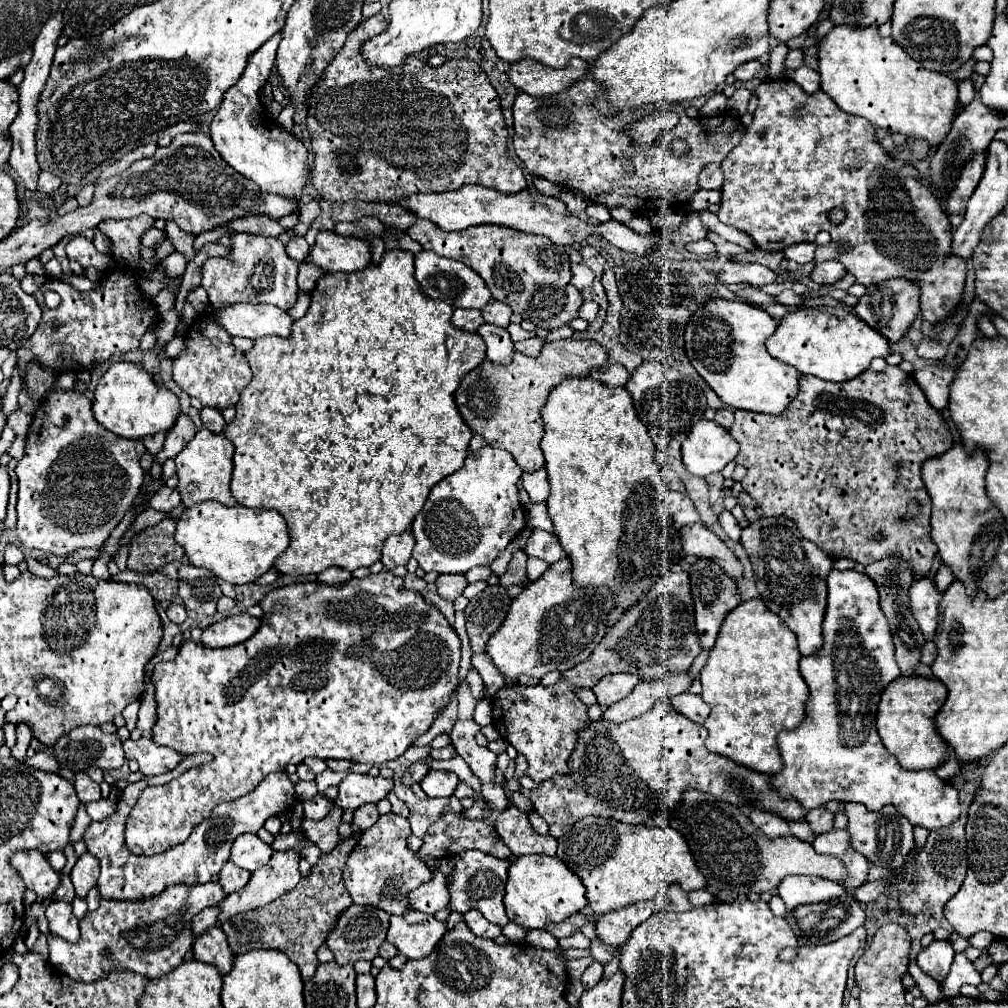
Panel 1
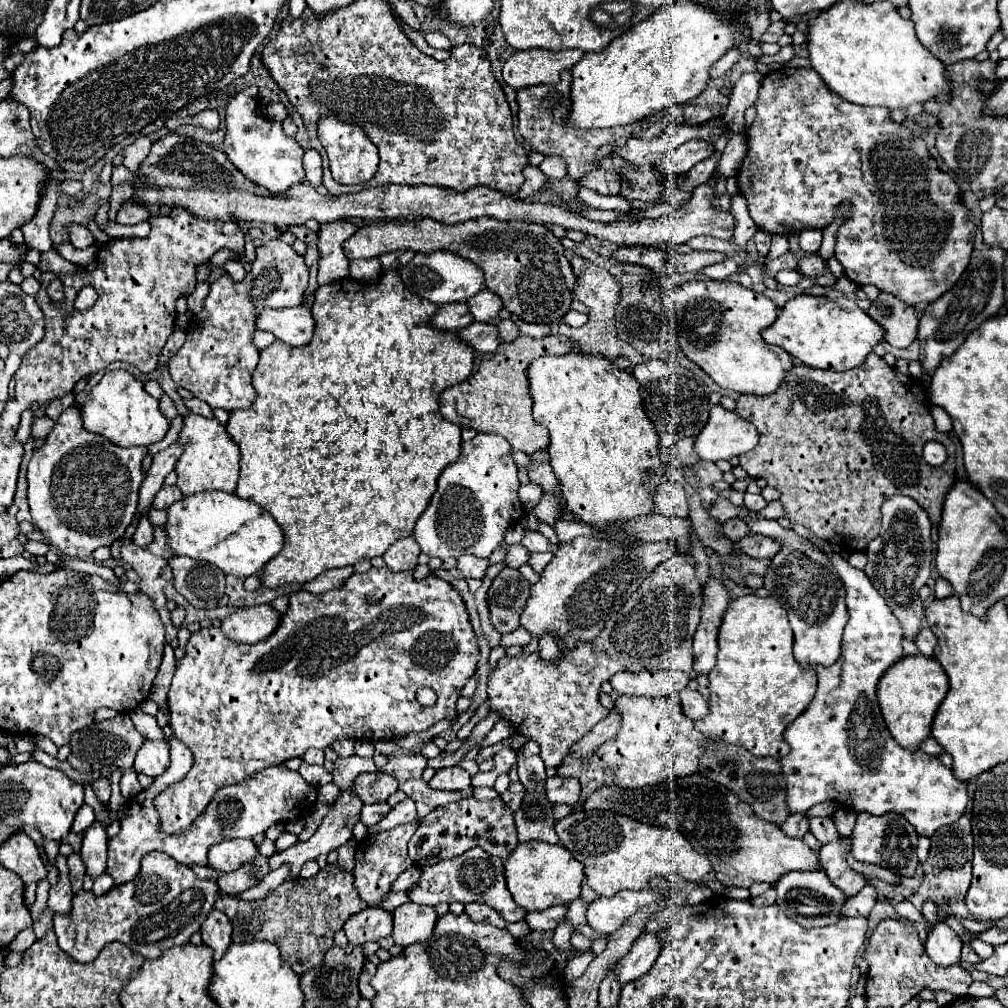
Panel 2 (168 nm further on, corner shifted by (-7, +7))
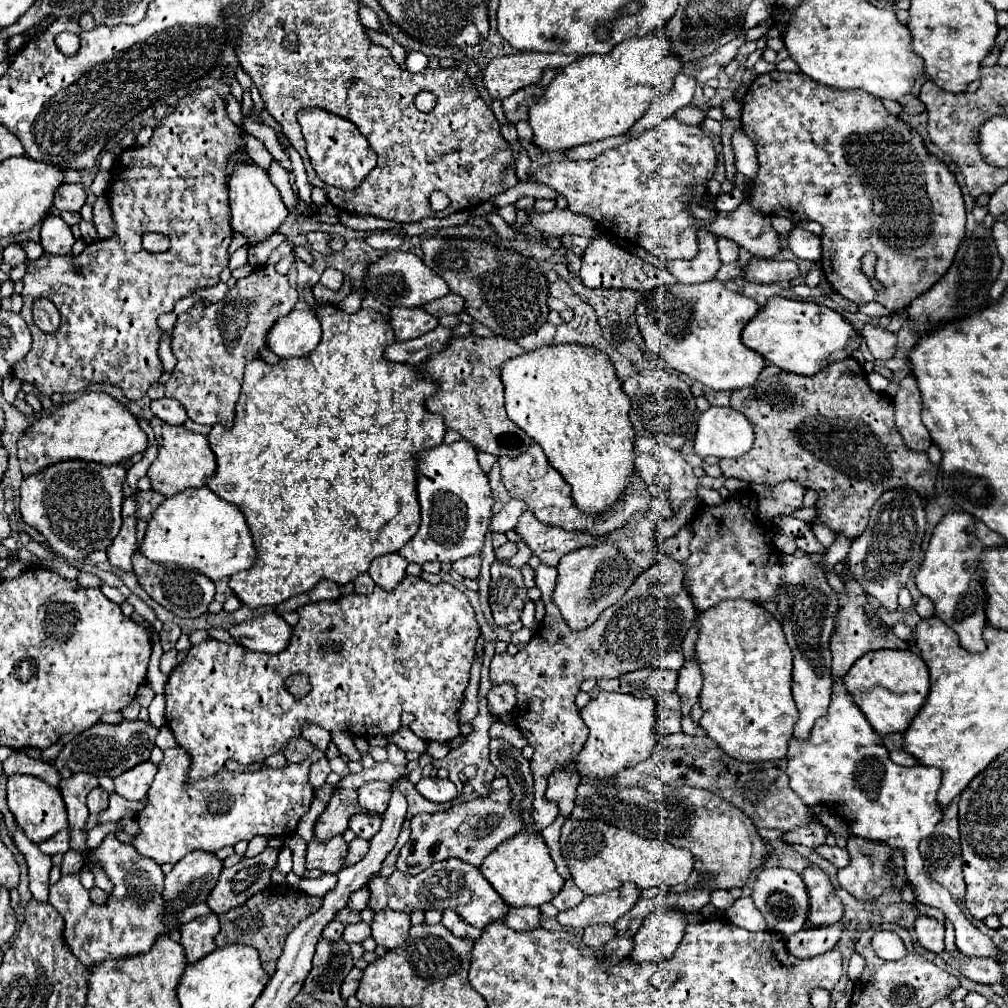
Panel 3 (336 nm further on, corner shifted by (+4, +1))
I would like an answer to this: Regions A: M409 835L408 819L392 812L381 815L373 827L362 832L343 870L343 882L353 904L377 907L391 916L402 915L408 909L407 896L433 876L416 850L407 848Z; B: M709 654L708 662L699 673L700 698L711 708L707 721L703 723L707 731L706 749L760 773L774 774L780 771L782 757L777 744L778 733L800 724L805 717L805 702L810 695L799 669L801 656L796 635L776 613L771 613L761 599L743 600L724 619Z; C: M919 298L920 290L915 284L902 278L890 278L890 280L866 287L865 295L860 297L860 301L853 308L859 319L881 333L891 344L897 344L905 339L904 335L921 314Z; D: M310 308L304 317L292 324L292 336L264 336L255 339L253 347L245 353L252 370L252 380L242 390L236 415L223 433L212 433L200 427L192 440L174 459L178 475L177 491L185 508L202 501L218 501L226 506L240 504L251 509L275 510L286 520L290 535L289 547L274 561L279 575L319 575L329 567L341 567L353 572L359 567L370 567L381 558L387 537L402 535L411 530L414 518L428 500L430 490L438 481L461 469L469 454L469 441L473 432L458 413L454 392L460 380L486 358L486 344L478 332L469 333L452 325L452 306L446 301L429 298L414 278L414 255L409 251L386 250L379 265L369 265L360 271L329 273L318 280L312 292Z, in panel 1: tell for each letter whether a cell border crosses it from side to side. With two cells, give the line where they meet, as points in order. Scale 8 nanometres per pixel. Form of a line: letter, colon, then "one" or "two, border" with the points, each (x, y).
A: one
B: one
C: one
D: two, border (223, 431), (223, 434), (234, 448), (230, 475), (230, 493), (237, 503)

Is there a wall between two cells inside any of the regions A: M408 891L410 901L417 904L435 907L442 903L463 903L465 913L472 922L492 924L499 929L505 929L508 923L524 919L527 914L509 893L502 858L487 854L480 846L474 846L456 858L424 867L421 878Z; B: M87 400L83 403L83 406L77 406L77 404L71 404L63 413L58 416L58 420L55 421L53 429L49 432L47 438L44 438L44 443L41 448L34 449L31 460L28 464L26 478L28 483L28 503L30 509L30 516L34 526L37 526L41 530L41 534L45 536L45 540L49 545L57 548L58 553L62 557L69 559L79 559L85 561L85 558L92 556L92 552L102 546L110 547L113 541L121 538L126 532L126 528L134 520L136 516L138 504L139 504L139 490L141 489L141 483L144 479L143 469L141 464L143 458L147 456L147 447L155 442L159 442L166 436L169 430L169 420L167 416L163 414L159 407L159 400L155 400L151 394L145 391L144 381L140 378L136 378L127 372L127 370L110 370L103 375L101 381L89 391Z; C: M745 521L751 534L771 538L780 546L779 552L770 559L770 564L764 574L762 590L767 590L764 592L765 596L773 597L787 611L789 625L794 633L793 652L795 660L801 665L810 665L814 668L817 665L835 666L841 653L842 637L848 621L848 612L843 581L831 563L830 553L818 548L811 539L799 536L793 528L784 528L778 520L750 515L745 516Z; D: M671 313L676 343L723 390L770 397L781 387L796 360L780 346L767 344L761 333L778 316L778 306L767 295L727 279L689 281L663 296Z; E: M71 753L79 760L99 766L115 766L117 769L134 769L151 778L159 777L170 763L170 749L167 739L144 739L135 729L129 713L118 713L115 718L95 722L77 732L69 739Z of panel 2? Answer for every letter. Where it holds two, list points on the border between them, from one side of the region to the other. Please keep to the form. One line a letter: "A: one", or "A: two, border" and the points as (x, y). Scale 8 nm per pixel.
A: two, border (464, 905), (472, 901), (485, 903), (494, 909), (507, 923)
B: two, border (82, 406), (82, 423), (90, 431), (101, 433), (124, 447), (146, 447)
C: one
D: one
E: two, border (144, 739), (136, 751), (133, 760), (134, 768)

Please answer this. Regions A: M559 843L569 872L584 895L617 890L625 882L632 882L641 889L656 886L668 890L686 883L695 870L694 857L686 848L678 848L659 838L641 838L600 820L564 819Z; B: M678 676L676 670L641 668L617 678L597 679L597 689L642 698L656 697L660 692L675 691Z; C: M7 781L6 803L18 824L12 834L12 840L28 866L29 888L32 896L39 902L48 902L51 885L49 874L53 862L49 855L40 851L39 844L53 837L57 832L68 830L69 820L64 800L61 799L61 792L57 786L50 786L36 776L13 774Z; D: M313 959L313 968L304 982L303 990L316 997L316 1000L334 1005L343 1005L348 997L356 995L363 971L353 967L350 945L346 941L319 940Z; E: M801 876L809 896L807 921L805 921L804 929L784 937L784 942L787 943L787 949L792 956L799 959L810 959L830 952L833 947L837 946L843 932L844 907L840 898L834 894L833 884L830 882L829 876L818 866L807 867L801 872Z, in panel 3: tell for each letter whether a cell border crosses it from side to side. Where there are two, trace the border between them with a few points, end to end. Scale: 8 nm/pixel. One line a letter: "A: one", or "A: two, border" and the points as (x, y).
A: one
B: one
C: two, border (18, 826), (27, 835), (38, 844)
D: two, border (352, 966), (339, 986), (339, 996), (344, 1001)
E: two, border (841, 920), (832, 925), (804, 929)

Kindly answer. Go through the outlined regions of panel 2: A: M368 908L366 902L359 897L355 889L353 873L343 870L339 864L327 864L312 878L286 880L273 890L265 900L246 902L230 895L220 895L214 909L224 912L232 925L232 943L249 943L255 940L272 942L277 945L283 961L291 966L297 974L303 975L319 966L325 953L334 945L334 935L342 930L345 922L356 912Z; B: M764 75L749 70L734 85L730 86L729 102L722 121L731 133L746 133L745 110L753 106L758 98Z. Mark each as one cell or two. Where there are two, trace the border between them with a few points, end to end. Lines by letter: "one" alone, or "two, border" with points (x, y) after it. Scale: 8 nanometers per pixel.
A: one
B: one

